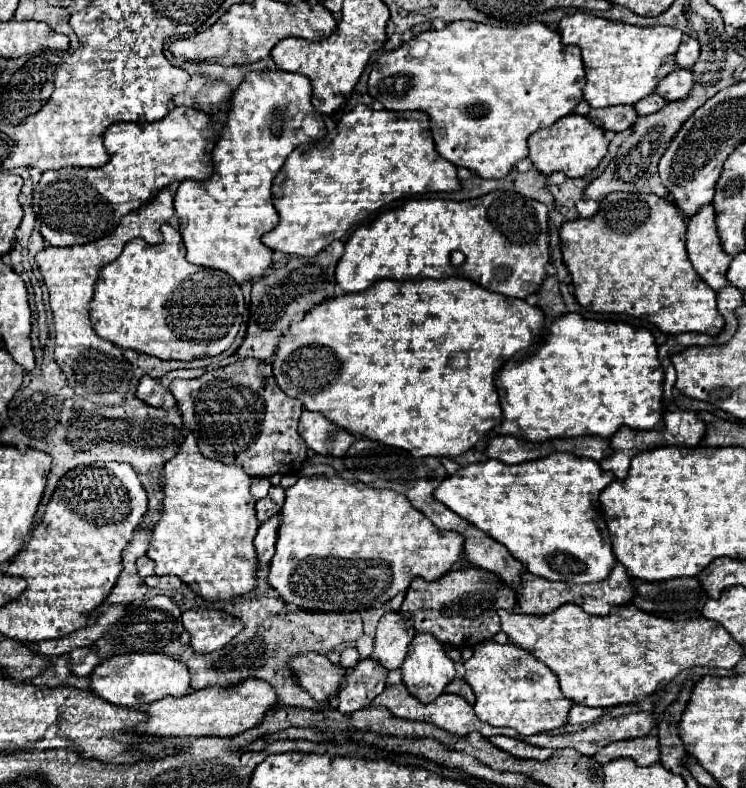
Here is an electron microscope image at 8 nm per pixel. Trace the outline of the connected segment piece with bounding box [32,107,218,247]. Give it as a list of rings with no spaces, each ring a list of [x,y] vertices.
[[[176,107],[174,111],[170,111],[164,119],[160,121],[154,121],[154,123],[114,123],[106,129],[104,133],[104,147],[110,155],[110,161],[102,167],[96,167],[96,169],[80,169],[80,167],[66,167],[66,169],[60,169],[60,171],[44,171],[42,173],[42,179],[36,183],[34,187],[34,193],[32,193],[32,209],[34,209],[34,215],[40,223],[40,235],[44,237],[44,241],[48,245],[56,245],[56,247],[70,247],[70,245],[76,245],[76,243],[90,243],[90,241],[96,241],[96,239],[102,239],[106,235],[110,235],[120,219],[126,215],[126,213],[132,213],[132,211],[138,211],[142,205],[150,203],[158,191],[162,191],[164,187],[168,187],[172,181],[184,181],[184,179],[194,179],[194,181],[204,181],[206,175],[210,173],[210,151],[212,147],[216,145],[218,141],[218,131],[216,131],[216,125],[210,123],[210,117],[198,109],[192,109],[192,107]]]

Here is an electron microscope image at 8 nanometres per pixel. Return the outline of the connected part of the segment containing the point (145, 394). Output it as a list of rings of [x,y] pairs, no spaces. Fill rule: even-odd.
[[[144,375],[140,379],[140,385],[136,389],[136,397],[142,399],[144,403],[152,405],[152,407],[162,407],[162,409],[172,409],[176,405],[172,393],[160,385],[158,379],[152,379],[148,375]]]

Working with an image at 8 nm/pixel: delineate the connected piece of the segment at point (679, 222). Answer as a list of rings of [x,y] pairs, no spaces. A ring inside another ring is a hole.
[[[608,193],[600,201],[600,209],[590,219],[566,221],[560,227],[562,259],[572,275],[574,297],[578,303],[594,313],[624,313],[640,319],[648,319],[662,333],[706,333],[718,335],[724,327],[724,319],[716,309],[716,293],[698,279],[698,273],[690,265],[686,243],[686,219],[678,213],[676,205],[658,197],[642,193]]]

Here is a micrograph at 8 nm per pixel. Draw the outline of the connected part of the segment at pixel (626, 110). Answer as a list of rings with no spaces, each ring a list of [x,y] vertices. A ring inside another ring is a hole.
[[[622,105],[622,107],[606,107],[606,109],[590,109],[586,115],[594,125],[602,127],[604,131],[624,131],[636,121],[636,113],[632,105]]]

